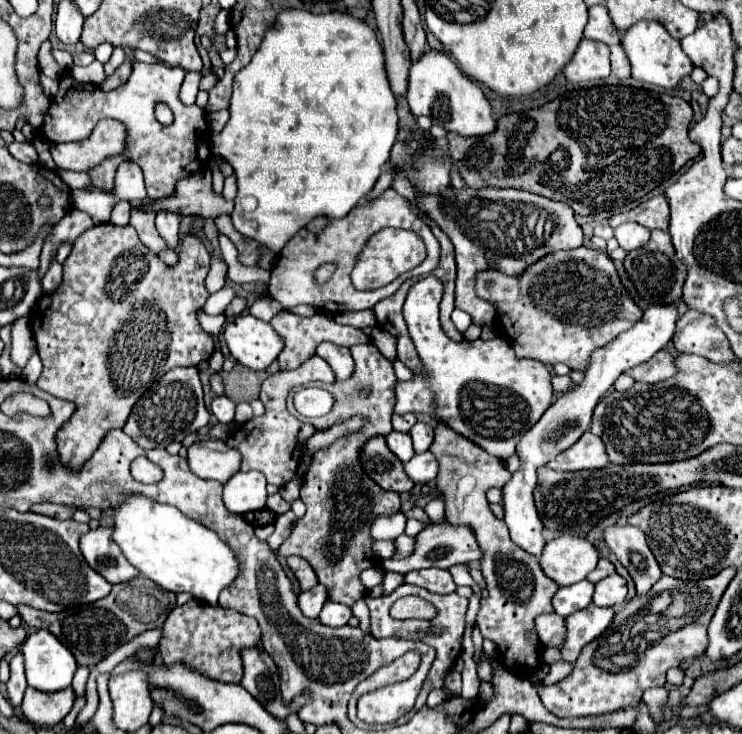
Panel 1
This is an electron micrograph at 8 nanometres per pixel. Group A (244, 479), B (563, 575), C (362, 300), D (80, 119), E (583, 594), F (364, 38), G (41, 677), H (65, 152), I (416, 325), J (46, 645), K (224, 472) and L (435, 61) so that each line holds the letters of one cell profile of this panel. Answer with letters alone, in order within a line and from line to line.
A
B
C
D
E
F
G J
H
I
K
L

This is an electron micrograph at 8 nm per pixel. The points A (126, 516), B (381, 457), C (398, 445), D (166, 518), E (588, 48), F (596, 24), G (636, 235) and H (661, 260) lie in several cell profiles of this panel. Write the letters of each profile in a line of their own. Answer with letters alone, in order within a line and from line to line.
A D
B
C
E
F
G
H

